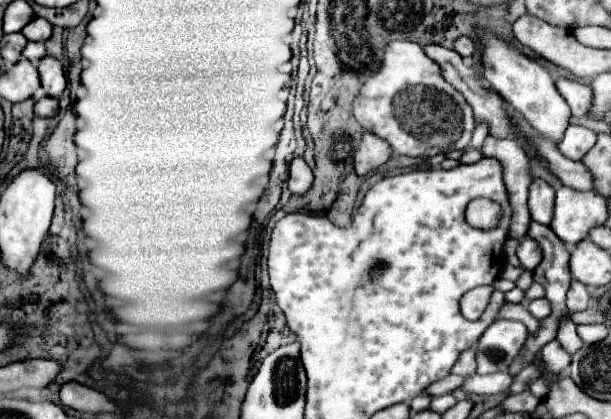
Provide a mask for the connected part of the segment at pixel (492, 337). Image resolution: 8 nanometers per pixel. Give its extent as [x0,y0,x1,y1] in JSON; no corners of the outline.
[476,321,528,375]

